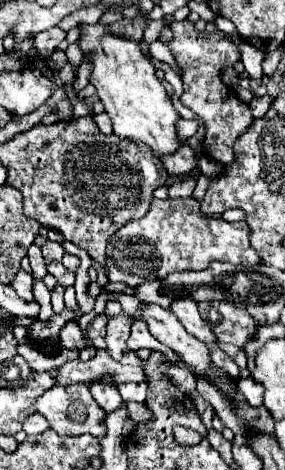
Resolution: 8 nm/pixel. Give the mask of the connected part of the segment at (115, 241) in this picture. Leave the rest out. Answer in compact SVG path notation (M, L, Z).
M153 198L151 208L143 218L127 222L111 238L111 244L127 254L123 262L119 262L115 256L109 256L109 282L125 282L129 286L139 286L141 282L153 278L161 280L173 270L205 270L205 266L215 260L229 262L235 266L255 266L261 262L261 258L251 246L249 236L251 230L245 222L203 218L199 202L195 198Z

